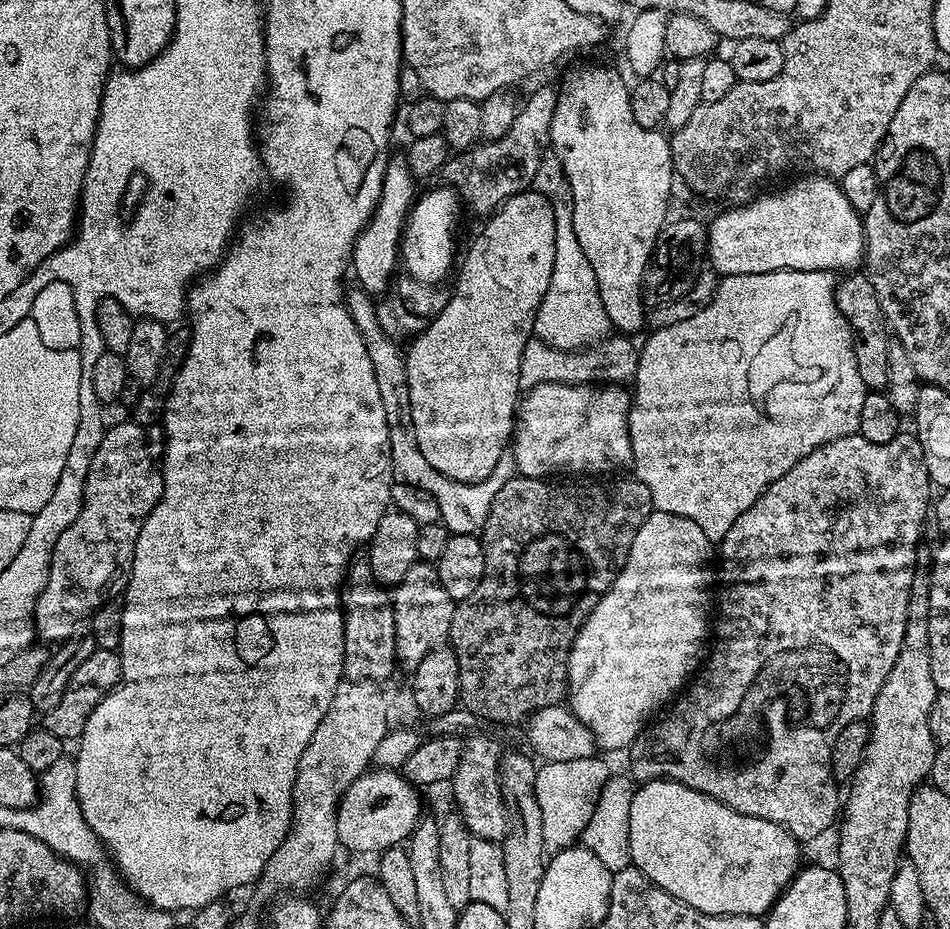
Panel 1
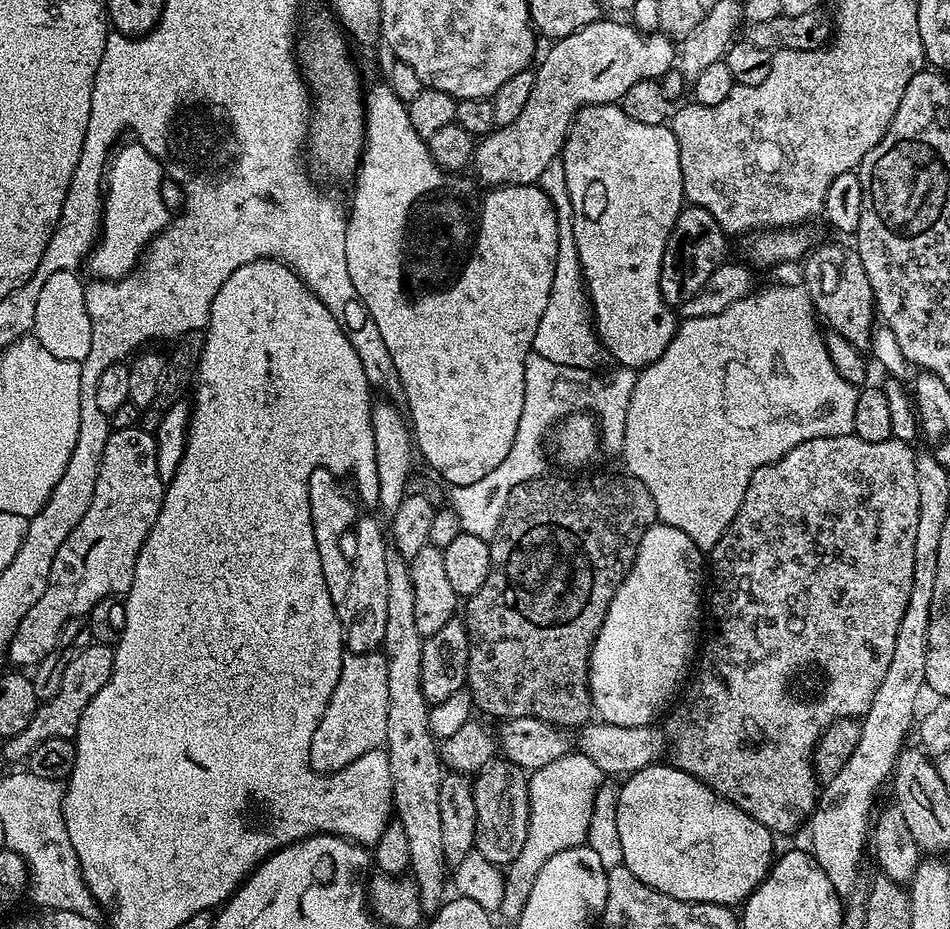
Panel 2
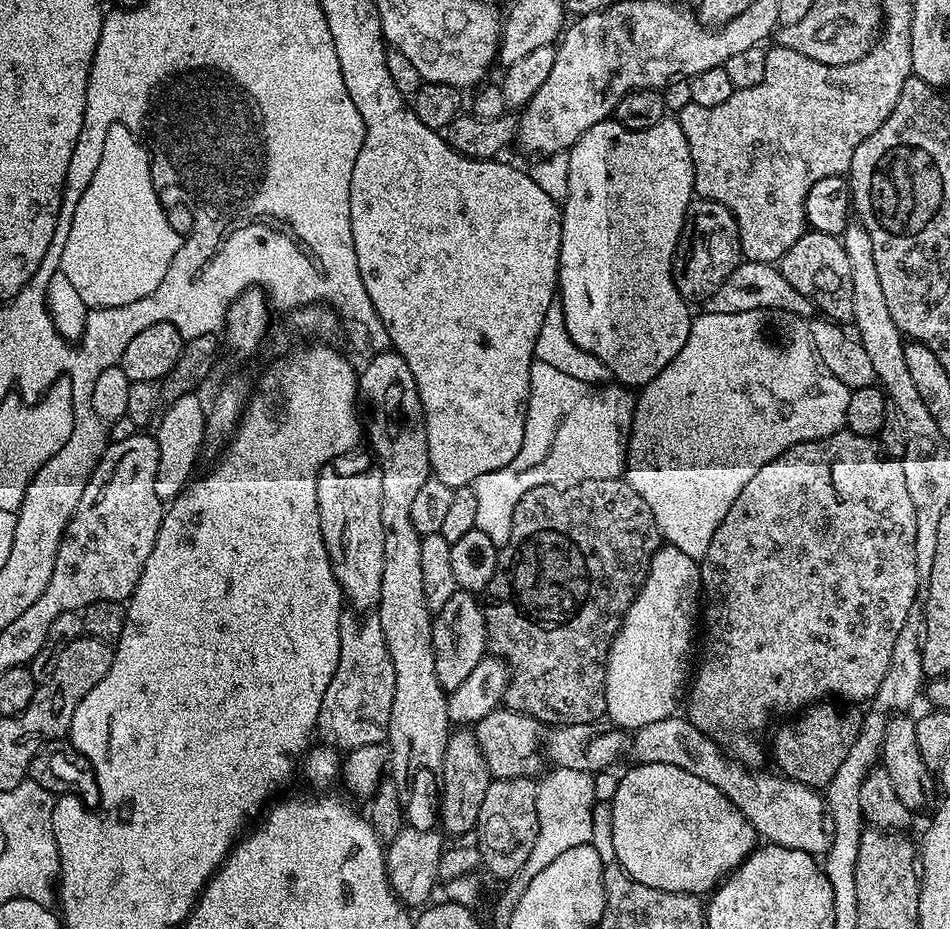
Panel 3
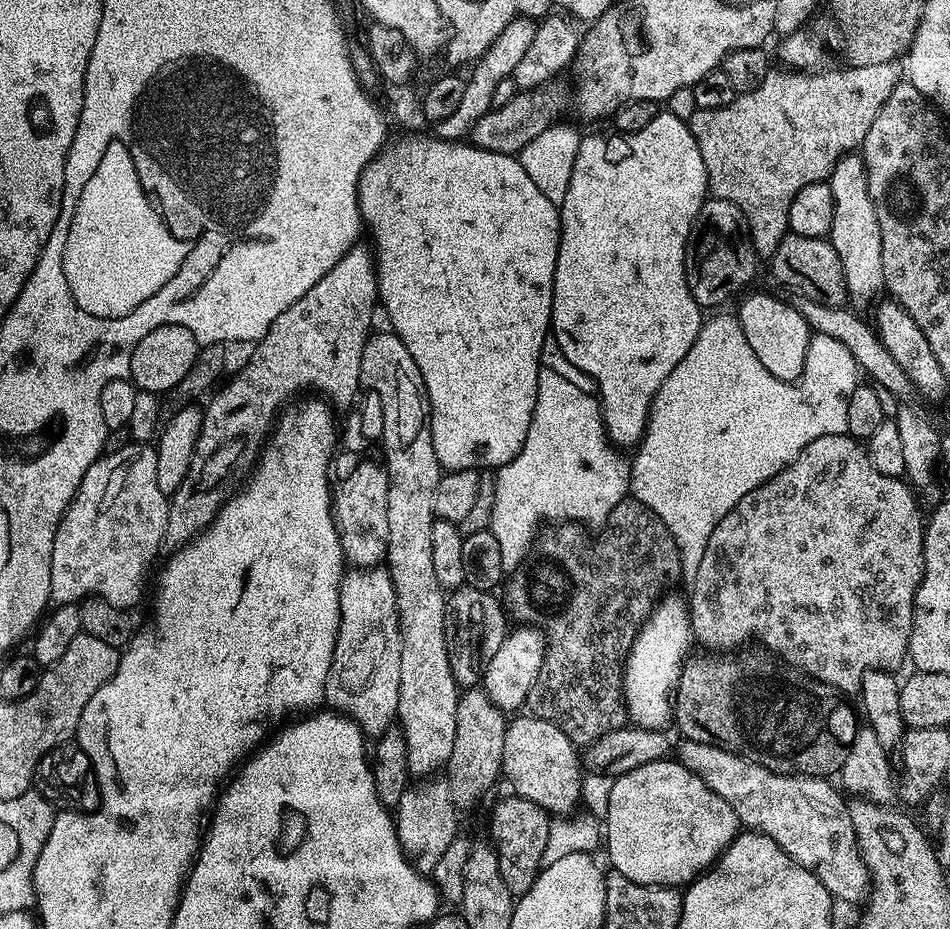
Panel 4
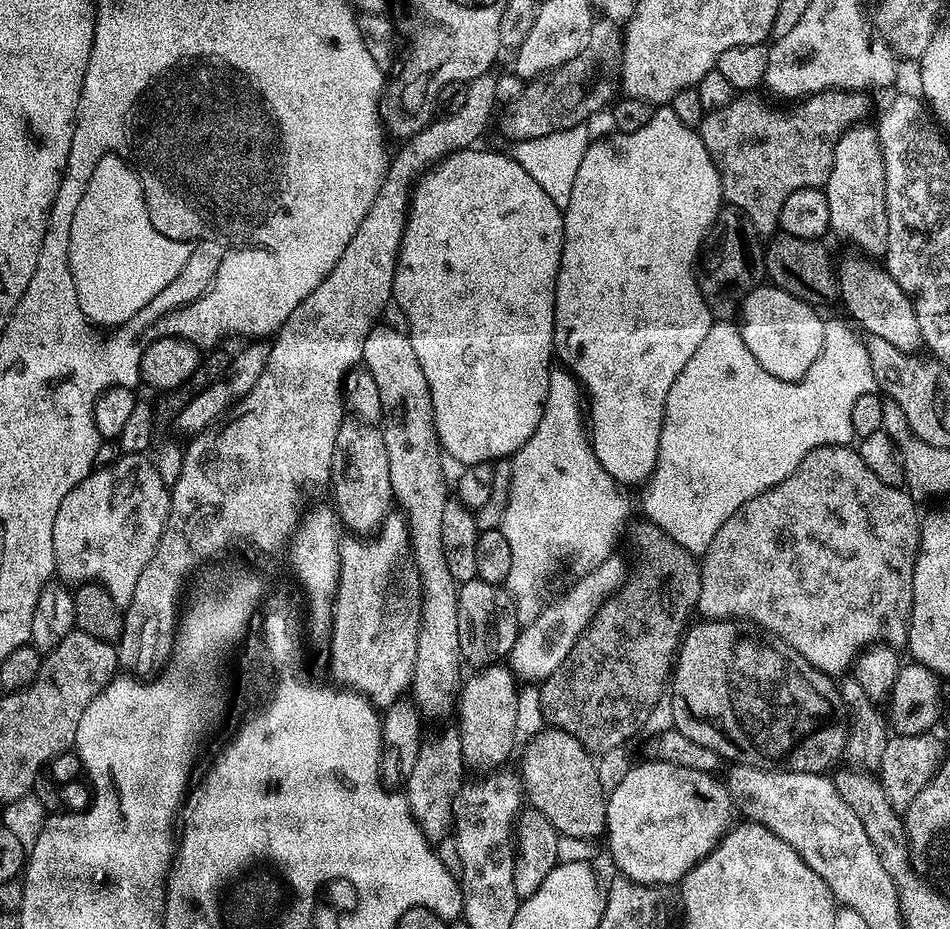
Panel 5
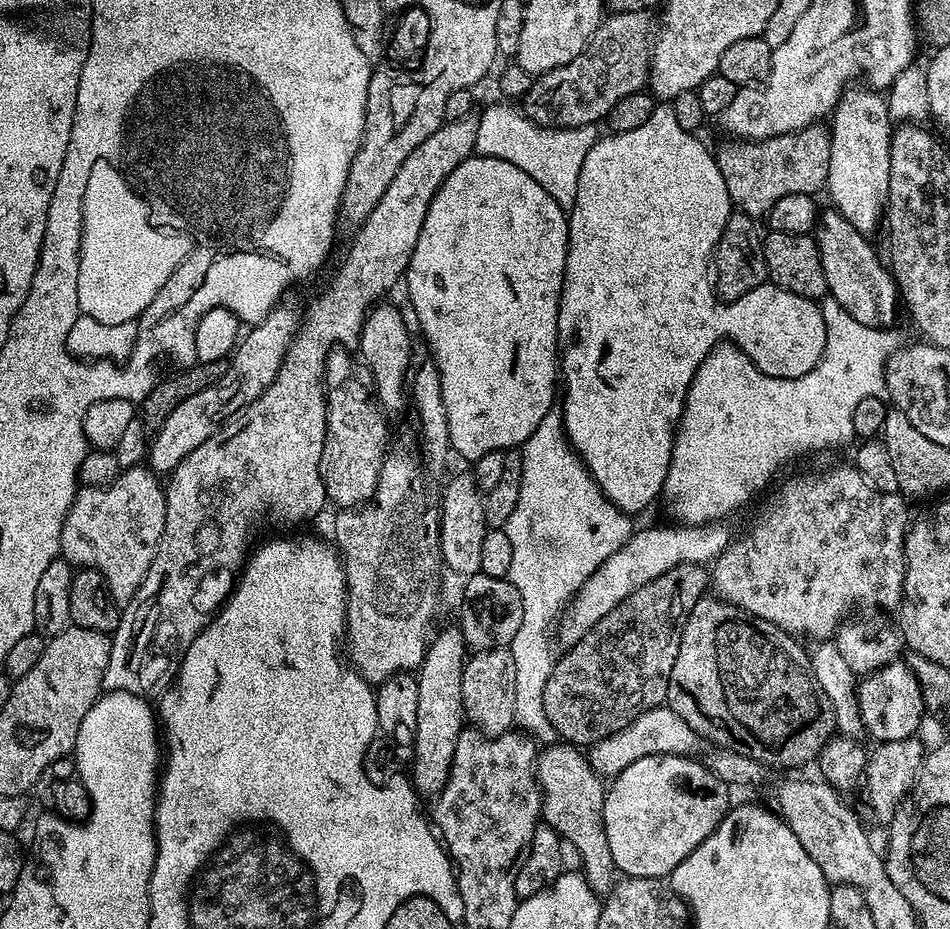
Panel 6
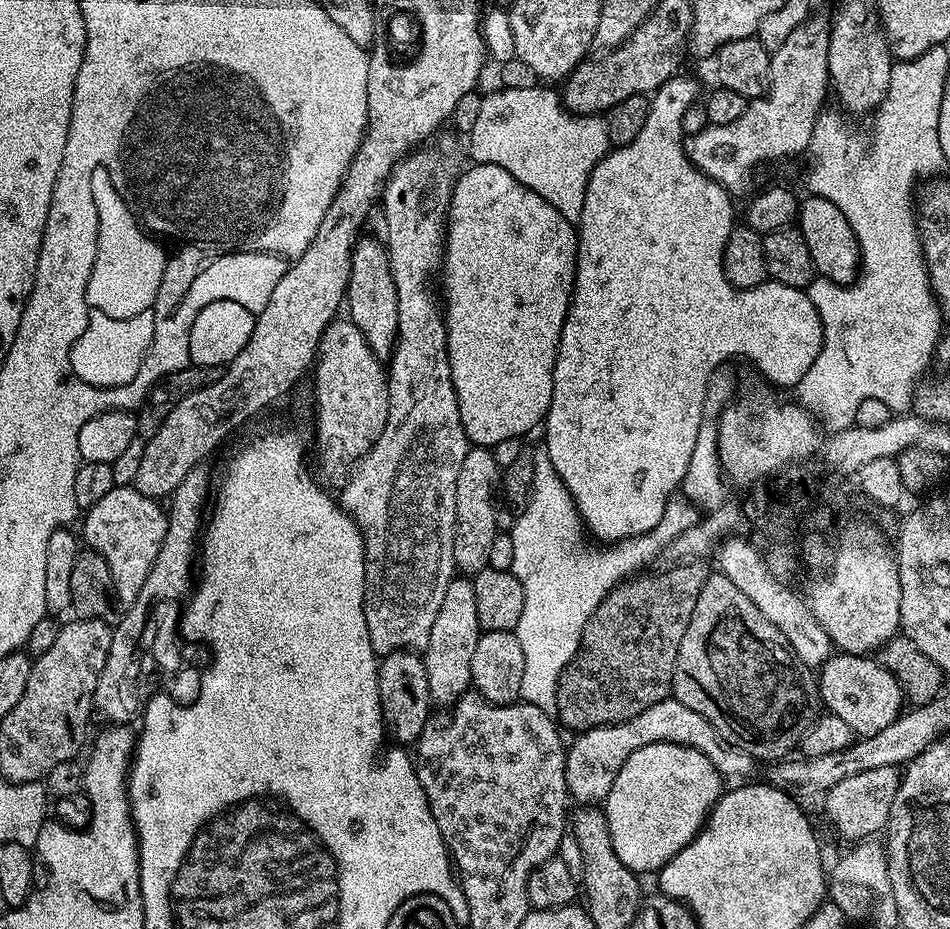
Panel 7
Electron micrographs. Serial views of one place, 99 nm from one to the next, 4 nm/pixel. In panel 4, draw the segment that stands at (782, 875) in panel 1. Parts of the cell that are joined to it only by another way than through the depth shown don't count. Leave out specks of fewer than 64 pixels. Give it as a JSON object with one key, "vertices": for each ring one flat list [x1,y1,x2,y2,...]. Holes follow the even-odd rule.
{"vertices":[[675,758,655,760,638,770,615,777,608,792,608,828,606,824,606,848,608,860,615,871,626,874,639,884,663,884,687,886,697,876,708,871,719,860,741,831,742,825,734,810,698,774,686,770]]}

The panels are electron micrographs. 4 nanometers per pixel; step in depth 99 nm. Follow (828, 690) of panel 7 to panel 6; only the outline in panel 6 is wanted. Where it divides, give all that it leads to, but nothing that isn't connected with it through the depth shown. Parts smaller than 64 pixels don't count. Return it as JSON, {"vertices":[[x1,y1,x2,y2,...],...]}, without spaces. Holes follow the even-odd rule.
{"vertices":[[904,662,886,664,876,672,869,672,867,676,859,681,856,689,856,697,858,698,858,706,862,714,864,731,869,737,872,735,874,738,873,741,876,742,911,740,917,735,916,731,919,730,924,716,926,717,924,699,922,698,922,690,918,686,918,678,914,678,914,674,908,669,907,663]]}

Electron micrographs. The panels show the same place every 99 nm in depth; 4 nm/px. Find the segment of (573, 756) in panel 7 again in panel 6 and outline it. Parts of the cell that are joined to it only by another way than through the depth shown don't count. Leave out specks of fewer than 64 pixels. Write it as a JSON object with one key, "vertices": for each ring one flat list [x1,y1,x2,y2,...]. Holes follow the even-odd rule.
{"vertices":[[661,706,646,710,626,726,605,740,591,745,586,755,590,766,601,778,614,778,630,766,630,762,638,762,638,758,650,758,651,756,689,756,701,751,701,733,691,728,678,716,674,709]]}

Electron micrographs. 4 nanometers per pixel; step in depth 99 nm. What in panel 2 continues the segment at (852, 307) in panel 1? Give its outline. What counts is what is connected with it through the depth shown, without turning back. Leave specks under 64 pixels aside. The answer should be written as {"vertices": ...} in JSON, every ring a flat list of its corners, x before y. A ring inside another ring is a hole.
{"vertices":[[844,244,813,247,803,264,802,287,808,291,817,317,852,346,861,350,871,349,872,334,878,327,876,299,874,290,870,290,870,278,866,278,866,266,862,266,862,258,858,258,855,247,848,245,847,248]]}

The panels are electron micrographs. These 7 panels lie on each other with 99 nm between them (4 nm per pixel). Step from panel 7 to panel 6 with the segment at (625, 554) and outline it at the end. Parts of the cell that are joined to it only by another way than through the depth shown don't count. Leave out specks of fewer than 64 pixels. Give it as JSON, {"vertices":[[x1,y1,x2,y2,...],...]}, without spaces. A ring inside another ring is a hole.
{"vertices":[[559,411,548,412,546,418,542,418,538,430,530,434,530,438,519,451,522,454,522,490,518,490,518,506,514,506,514,514,510,514,506,529,510,546,514,546,514,559,510,561,507,579,511,580,518,594,522,594,524,611,522,626,518,626,518,634,514,634,510,645,514,658,514,710,516,724,527,735,540,742,552,742,557,739,557,735,554,726,550,726,550,718,546,718,542,694,558,659,557,653,552,653,554,629,576,593,590,578,590,574,594,574,598,566,602,566,631,538,634,525,629,513,614,507,605,498,598,482,589,474,588,467,572,449,568,436,564,433,563,415]]}

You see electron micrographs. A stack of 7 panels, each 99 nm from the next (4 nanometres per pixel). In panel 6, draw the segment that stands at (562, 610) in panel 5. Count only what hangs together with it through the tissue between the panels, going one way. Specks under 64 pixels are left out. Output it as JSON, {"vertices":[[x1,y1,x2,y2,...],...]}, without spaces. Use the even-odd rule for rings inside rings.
{"vertices":[[713,522,699,526,672,526,676,528,644,528,633,531,633,534,620,549,598,566,594,574,586,580,576,593,575,598,565,609,564,615,558,622,557,639,569,648,579,642,618,602,630,598,634,590,642,590,646,582,654,582,666,570,674,570,674,566,683,564,711,565,720,557,729,544,732,543,733,533,728,533,727,523]]}

